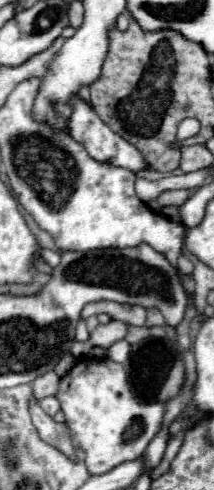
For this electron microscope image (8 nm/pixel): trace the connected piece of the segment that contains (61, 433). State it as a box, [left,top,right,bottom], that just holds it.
[30,398,74,458]

